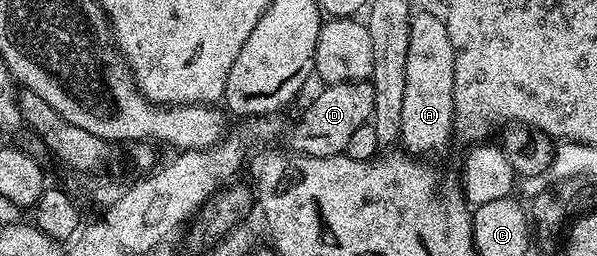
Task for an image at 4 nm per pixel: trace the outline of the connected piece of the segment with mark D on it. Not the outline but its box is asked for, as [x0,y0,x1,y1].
[289,81,374,158]

